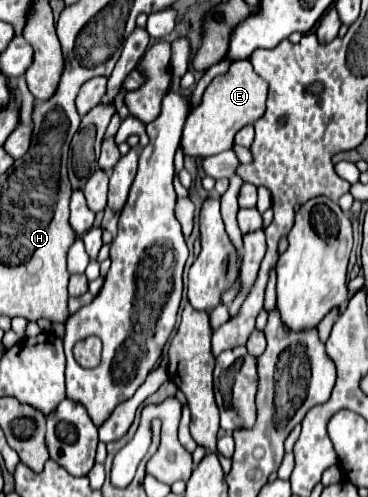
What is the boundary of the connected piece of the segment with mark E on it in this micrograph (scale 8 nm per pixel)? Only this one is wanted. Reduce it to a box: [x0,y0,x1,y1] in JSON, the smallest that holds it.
[182,61,268,157]

